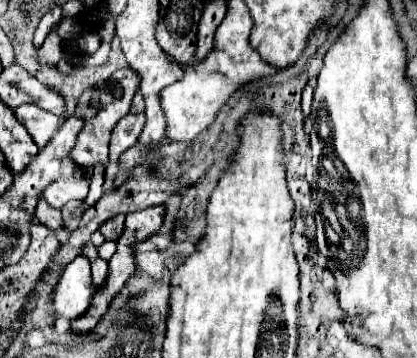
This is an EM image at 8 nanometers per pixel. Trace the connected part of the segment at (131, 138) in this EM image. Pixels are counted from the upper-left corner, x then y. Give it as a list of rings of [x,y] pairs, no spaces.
[[[126,114],[114,126],[109,143],[109,164],[104,182],[106,192],[117,188],[114,178],[118,173],[118,166],[116,166],[118,158],[124,150],[128,150],[130,146],[134,146],[138,142],[140,132],[144,130],[144,122],[146,122],[144,114]]]

